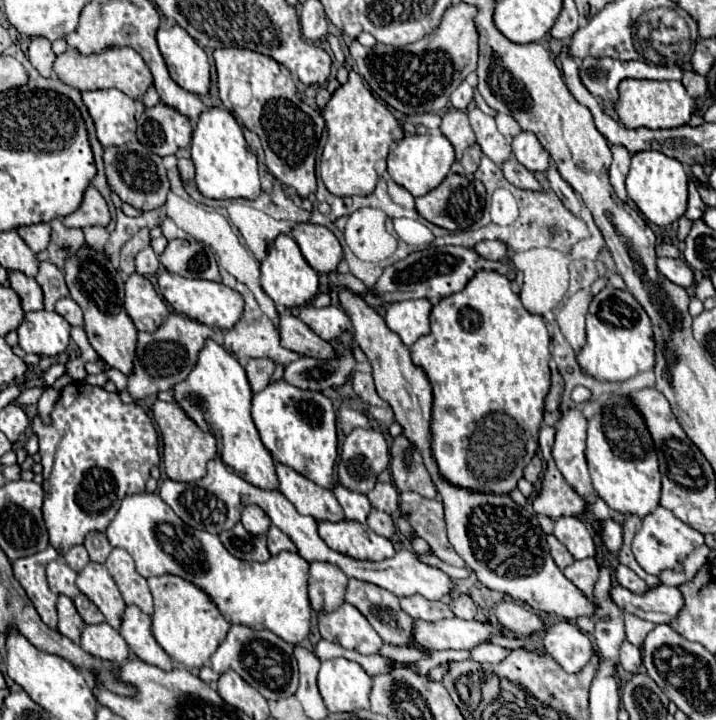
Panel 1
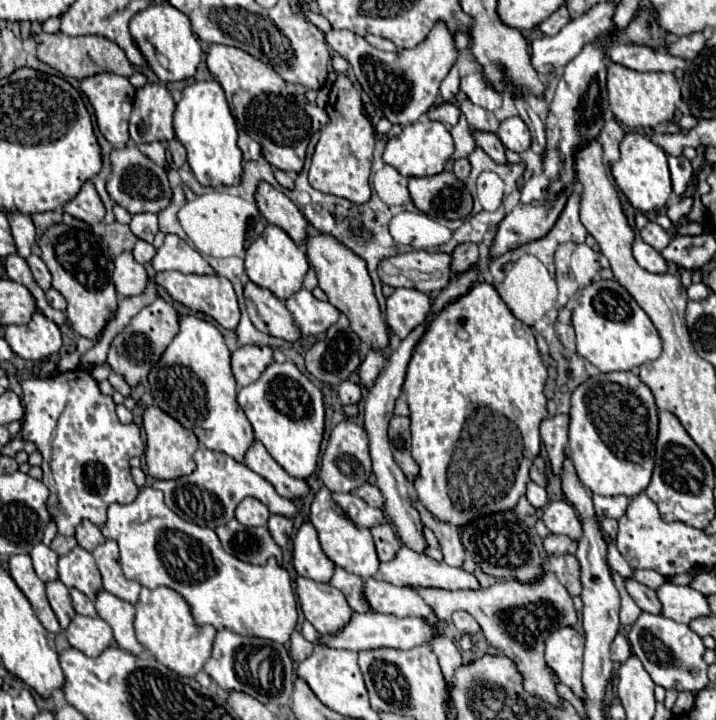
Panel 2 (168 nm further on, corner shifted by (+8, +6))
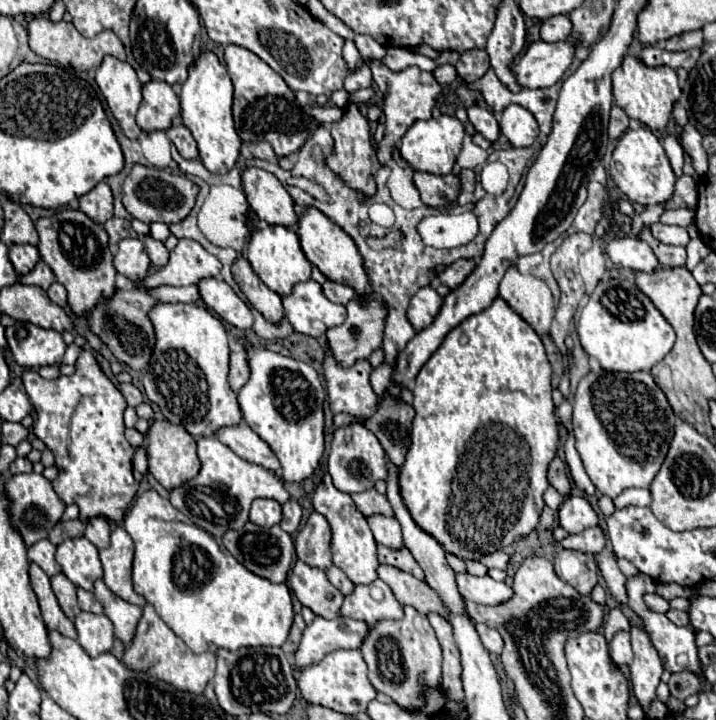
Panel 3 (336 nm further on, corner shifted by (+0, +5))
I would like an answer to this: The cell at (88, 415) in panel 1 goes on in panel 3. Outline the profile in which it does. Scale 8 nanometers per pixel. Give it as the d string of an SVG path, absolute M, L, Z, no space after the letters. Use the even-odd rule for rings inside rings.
M83 350L77 358L77 370L71 376L59 376L55 380L45 380L37 372L27 370L23 374L23 386L27 396L31 398L35 406L35 422L33 422L33 434L45 442L45 446L53 454L69 454L71 464L69 468L59 474L57 478L57 494L65 504L77 504L79 506L79 520L87 522L89 518L103 516L113 524L121 524L123 516L133 502L139 482L133 478L133 458L135 458L135 446L131 446L125 438L125 424L123 424L123 408L127 406L121 392L115 388L115 384L101 372L97 366L95 356L89 350ZM39 406L67 406L69 410L51 410L51 408L39 408Z

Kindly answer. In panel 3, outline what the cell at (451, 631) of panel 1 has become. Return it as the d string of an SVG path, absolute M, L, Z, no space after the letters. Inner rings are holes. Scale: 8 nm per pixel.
M317 616L303 632L303 640L295 652L295 666L305 668L335 650L357 650L363 644L363 638L367 638L367 630L371 630L371 626L355 618L339 616L325 620Z

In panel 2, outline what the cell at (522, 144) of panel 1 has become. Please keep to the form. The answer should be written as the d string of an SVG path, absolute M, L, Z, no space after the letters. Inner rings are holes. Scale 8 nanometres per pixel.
M507 117L507 119L503 119L499 129L497 129L497 137L501 139L501 143L507 149L511 149L515 153L523 153L531 145L529 129L527 129L527 125L523 123L521 117Z

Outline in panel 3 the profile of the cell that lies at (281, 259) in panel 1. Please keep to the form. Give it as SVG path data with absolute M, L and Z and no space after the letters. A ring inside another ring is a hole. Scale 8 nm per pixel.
M267 226L265 230L257 230L249 242L245 256L251 268L255 270L255 274L281 298L291 294L295 284L307 282L311 278L311 262L305 258L299 246L297 232L287 226Z

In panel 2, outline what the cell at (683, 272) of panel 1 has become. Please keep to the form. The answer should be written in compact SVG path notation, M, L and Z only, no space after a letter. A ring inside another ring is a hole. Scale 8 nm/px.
M635 235L635 241L633 241L633 257L649 273L667 271L667 261L663 261L663 257L659 257L659 251L651 249L645 241L641 241L639 235Z

